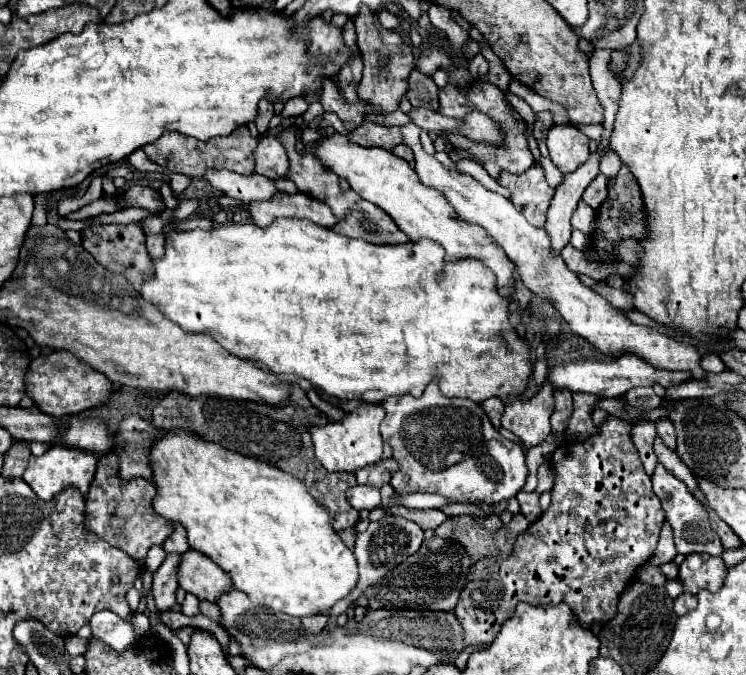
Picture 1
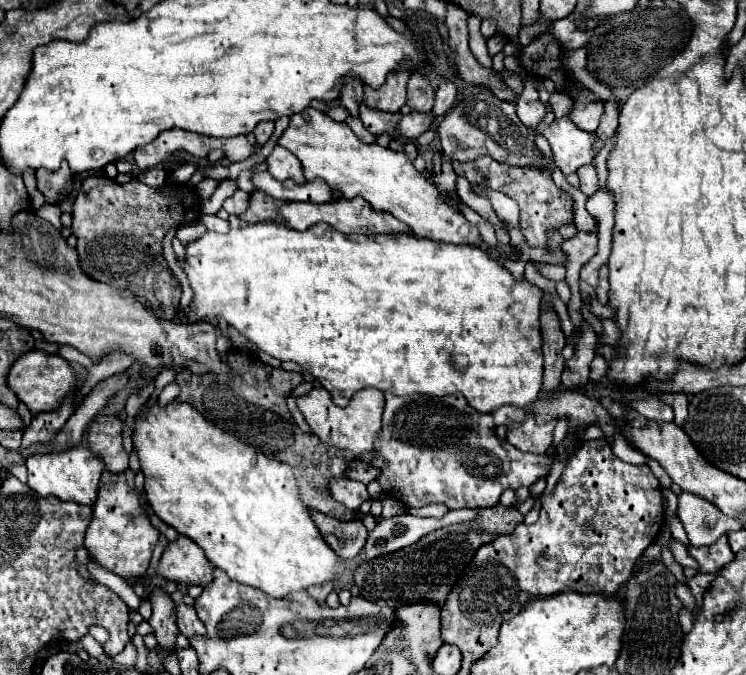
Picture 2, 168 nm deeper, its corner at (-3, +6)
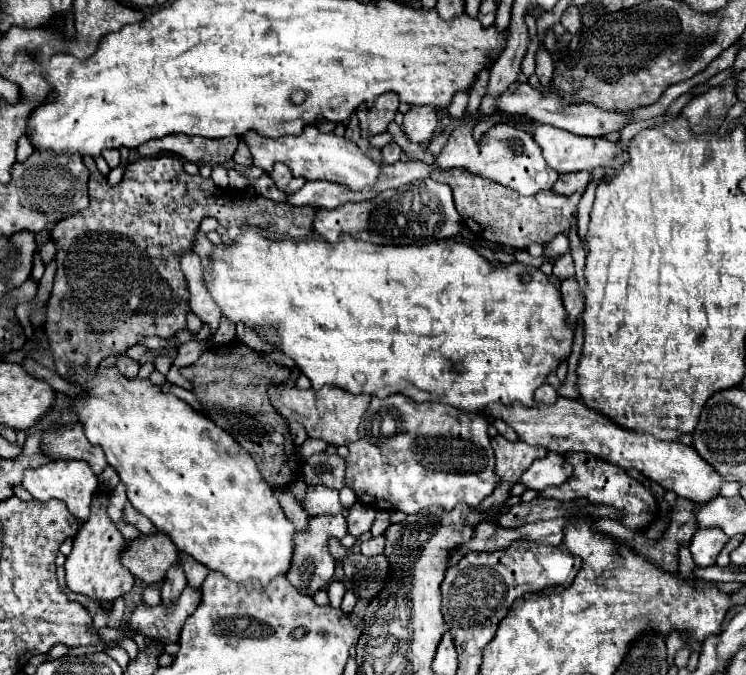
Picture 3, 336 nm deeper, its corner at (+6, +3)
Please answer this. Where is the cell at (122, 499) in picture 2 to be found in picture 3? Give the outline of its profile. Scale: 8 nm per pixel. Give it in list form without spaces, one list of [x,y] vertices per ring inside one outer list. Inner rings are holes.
[[[98,491],[92,499],[90,519],[74,537],[74,549],[66,559],[66,585],[72,593],[92,597],[96,603],[112,603],[114,599],[126,595],[134,585],[134,575],[122,567],[120,553],[126,547],[126,539],[116,529],[116,525],[106,515],[108,495]]]

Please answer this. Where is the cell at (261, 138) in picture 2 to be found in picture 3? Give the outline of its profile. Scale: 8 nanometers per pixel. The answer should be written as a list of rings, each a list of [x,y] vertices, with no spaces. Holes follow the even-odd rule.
[[[240,141],[238,149],[234,153],[234,163],[236,165],[246,165],[246,167],[252,165],[252,155],[250,155],[250,149],[248,149],[248,145],[244,141]]]

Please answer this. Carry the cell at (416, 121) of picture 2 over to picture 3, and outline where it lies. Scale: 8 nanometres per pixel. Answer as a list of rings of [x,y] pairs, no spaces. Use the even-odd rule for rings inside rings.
[[[412,107],[404,115],[404,127],[402,127],[404,133],[420,145],[428,143],[434,137],[436,127],[438,127],[438,117],[436,111],[430,107]]]

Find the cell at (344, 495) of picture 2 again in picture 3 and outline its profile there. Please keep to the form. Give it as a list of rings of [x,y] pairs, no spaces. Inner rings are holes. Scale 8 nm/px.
[[[322,485],[308,487],[304,499],[300,499],[298,503],[302,503],[302,509],[306,509],[308,515],[324,515],[324,513],[336,515],[342,511],[338,491],[326,489]]]

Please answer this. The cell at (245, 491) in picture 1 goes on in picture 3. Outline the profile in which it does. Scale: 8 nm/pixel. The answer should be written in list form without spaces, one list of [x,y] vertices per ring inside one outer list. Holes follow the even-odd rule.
[[[108,367],[108,369],[102,369],[102,371],[96,371],[96,373],[86,373],[86,369],[70,369],[70,383],[78,385],[82,391],[84,391],[84,397],[78,399],[72,409],[74,413],[78,415],[78,421],[84,425],[84,433],[86,433],[86,439],[92,443],[92,445],[100,445],[106,453],[106,461],[110,467],[114,467],[118,471],[118,477],[120,481],[126,485],[126,495],[128,495],[128,501],[132,503],[132,507],[136,511],[140,511],[144,517],[148,517],[158,531],[166,533],[174,545],[180,549],[180,551],[186,551],[188,555],[192,555],[198,563],[206,565],[208,569],[212,571],[220,571],[224,573],[228,579],[236,581],[236,583],[242,583],[250,577],[256,577],[262,581],[262,585],[268,585],[276,575],[284,575],[290,567],[290,561],[292,561],[292,551],[294,551],[294,525],[284,517],[284,511],[280,509],[278,501],[274,499],[274,493],[272,493],[272,487],[262,481],[260,477],[260,471],[254,463],[254,459],[240,447],[236,445],[236,441],[224,431],[220,429],[218,425],[214,425],[208,417],[200,415],[198,411],[194,411],[186,401],[178,399],[176,395],[172,393],[164,393],[158,385],[152,385],[150,381],[146,379],[140,379],[140,377],[134,377],[134,379],[128,379],[124,377],[122,373],[118,373],[114,367]]]

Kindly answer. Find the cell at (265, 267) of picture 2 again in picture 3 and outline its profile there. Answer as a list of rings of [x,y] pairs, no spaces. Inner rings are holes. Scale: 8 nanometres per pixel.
[[[254,228],[243,230],[236,239],[236,245],[228,245],[226,249],[214,247],[212,255],[214,267],[212,271],[204,273],[206,289],[212,299],[222,309],[222,315],[228,317],[232,323],[244,323],[252,327],[256,333],[264,333],[268,341],[274,341],[294,363],[300,371],[312,381],[312,389],[318,391],[324,385],[340,387],[354,395],[368,393],[380,399],[402,393],[418,403],[422,401],[438,401],[444,405],[452,405],[460,411],[480,413],[490,403],[522,403],[526,407],[534,405],[534,391],[542,387],[552,371],[558,369],[562,361],[570,357],[572,343],[574,343],[574,325],[568,323],[568,315],[562,303],[562,295],[556,285],[536,267],[524,263],[490,263],[482,255],[478,255],[472,247],[458,243],[454,239],[444,239],[438,243],[430,243],[426,247],[396,247],[396,245],[374,245],[362,239],[354,239],[350,235],[342,237],[340,243],[332,245],[322,239],[308,239],[308,241],[268,241],[260,237],[260,232]]]

